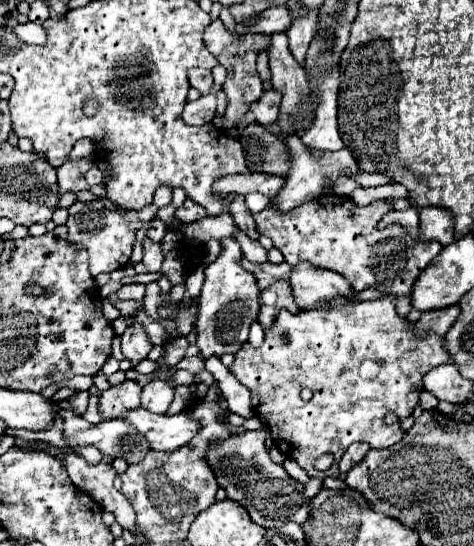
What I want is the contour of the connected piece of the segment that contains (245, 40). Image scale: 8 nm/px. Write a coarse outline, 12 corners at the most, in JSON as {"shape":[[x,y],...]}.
{"shape":[[220,20],[206,48],[228,70],[224,130],[244,122],[264,92],[256,56],[270,36],[232,36]]}

